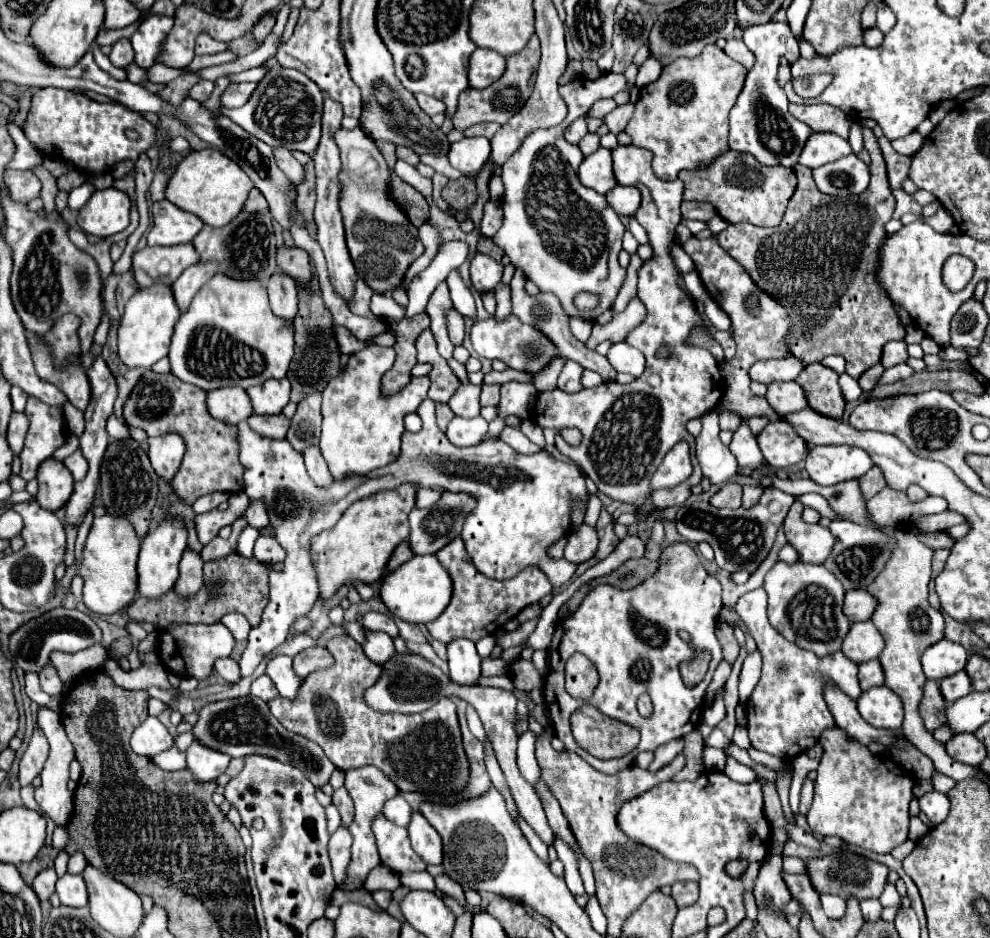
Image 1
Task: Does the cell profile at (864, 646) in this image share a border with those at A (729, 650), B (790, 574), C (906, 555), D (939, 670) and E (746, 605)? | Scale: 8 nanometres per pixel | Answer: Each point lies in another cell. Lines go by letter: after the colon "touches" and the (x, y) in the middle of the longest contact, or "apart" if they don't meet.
A: apart
B: touches (845, 637)
C: touches (881, 636)
D: apart
E: touches (848, 658)

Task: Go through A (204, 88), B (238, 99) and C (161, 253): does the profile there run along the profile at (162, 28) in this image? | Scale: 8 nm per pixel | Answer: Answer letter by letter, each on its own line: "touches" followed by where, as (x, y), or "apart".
A: apart
B: apart
C: apart

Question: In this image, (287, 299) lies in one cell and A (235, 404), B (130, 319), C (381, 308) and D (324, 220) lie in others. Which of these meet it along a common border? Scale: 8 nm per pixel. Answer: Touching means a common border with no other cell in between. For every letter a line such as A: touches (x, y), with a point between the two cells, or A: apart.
A: apart
B: apart
C: apart
D: apart

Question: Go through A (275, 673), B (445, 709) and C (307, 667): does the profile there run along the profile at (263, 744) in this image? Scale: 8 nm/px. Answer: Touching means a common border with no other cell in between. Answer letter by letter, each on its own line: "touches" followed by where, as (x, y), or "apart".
A: apart
B: touches (300, 735)
C: apart

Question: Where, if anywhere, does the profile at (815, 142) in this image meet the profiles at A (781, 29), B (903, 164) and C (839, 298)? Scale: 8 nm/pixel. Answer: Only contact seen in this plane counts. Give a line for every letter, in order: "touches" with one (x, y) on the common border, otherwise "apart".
A: touches (803, 147)
B: apart
C: touches (805, 166)

